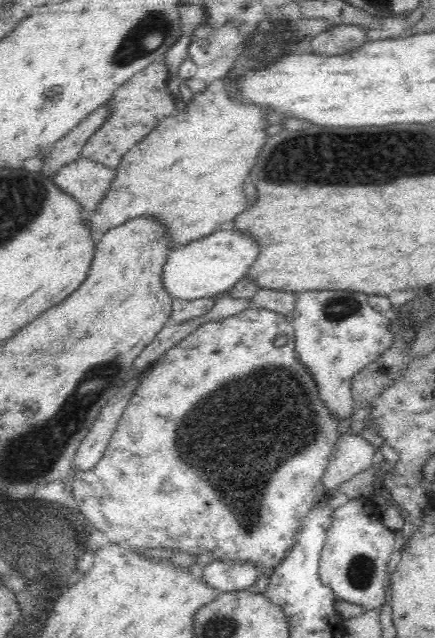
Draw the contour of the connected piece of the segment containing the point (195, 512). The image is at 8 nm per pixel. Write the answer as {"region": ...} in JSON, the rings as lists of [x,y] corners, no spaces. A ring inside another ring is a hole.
{"region":[[[252,305],[235,316],[201,324],[195,332],[185,337],[185,340],[161,354],[152,364],[149,374],[145,374],[145,380],[141,378],[139,388],[135,388],[131,402],[119,422],[119,428],[113,434],[99,464],[87,472],[73,472],[72,493],[76,508],[79,509],[85,524],[93,525],[101,534],[107,534],[107,543],[141,550],[177,548],[181,553],[194,555],[210,550],[213,559],[251,563],[266,572],[277,567],[295,544],[305,516],[308,516],[312,509],[319,491],[322,491],[320,481],[327,471],[339,438],[337,419],[325,407],[325,403],[321,402],[311,371],[307,371],[307,367],[297,359],[294,338],[293,323],[285,321],[283,315]],[[283,334],[288,337],[288,343],[284,347],[275,347],[273,340]]]}

